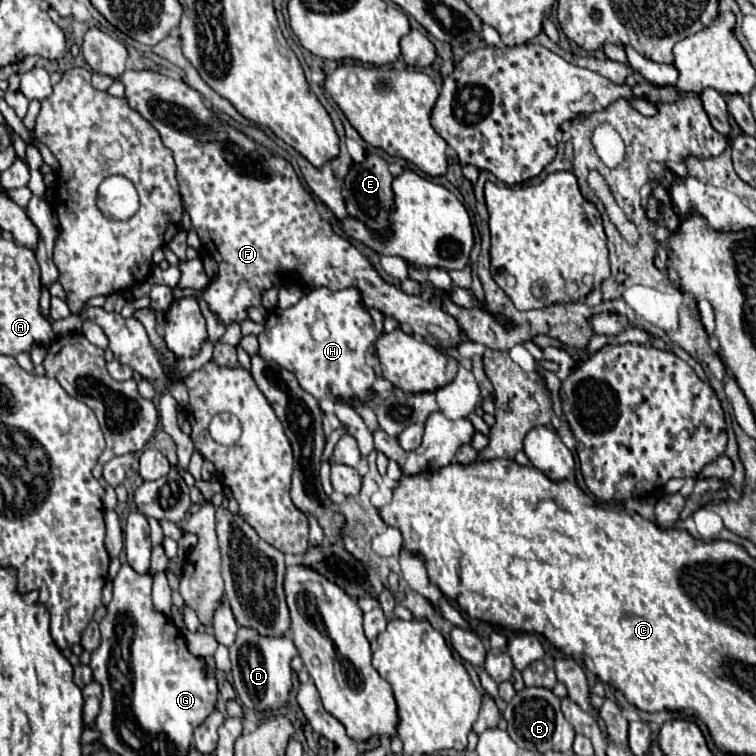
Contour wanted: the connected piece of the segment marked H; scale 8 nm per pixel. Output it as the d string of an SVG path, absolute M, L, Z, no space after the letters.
M319 287L309 291L297 305L275 309L267 315L265 331L259 335L259 355L289 369L299 385L317 401L339 399L353 405L353 397L359 397L365 405L371 405L377 375L365 363L365 353L381 333L383 313L367 309L359 289L329 291L327 287Z

